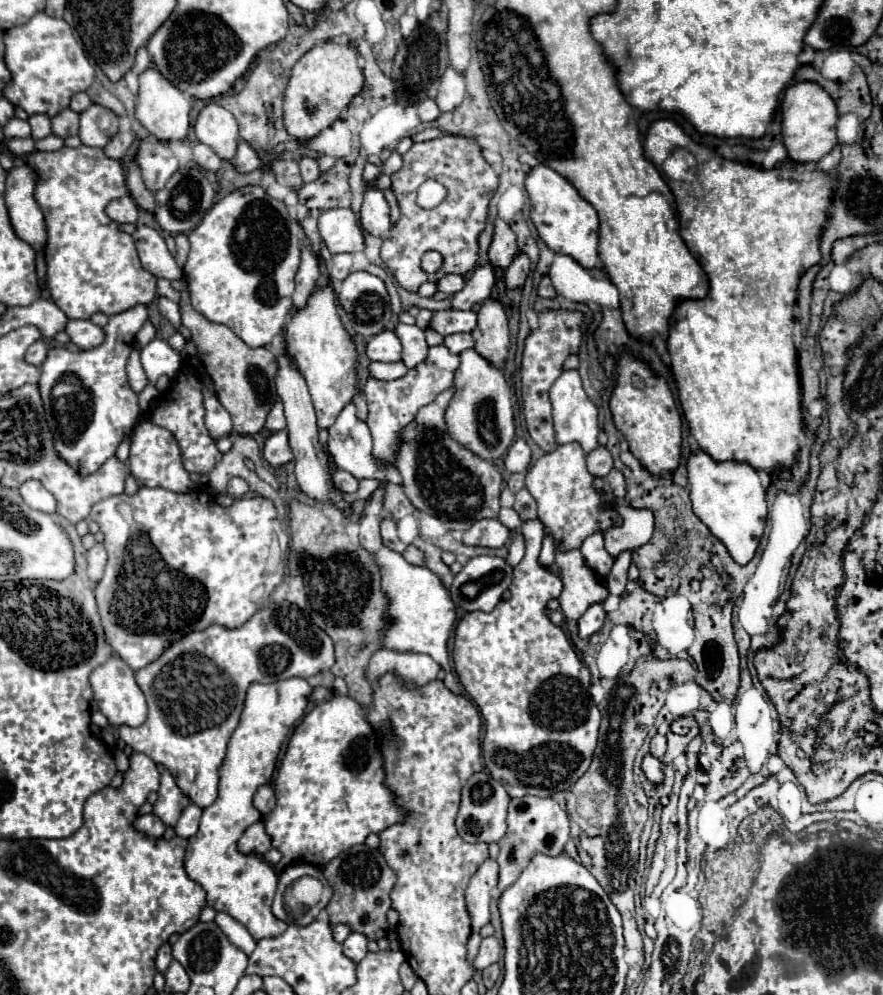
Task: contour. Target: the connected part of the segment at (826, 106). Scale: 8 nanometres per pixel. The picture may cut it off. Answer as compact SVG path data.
M806 80L786 88L782 98L782 140L790 160L806 164L818 162L822 156L826 156L838 144L836 122L838 122L836 102L830 98L830 94L826 94L822 86Z

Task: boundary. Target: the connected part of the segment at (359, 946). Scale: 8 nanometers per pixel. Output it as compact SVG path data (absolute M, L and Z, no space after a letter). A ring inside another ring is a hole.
M352 932L344 942L344 954L354 962L360 962L368 954L368 938L360 932Z

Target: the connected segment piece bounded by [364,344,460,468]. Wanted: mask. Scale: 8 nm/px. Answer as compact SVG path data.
M444 344L432 346L428 350L428 356L422 364L416 368L408 370L406 376L396 378L396 380L378 380L378 378L368 378L364 386L364 394L368 400L368 428L374 438L374 450L372 456L382 462L384 468L394 464L394 458L400 450L400 434L402 430L416 418L418 410L426 404L430 404L442 390L452 386L454 372L460 366L460 356L450 354Z

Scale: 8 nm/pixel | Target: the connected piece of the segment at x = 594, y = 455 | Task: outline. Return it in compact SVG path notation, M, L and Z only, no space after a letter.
M598 446L596 450L592 450L586 458L586 464L588 464L588 472L594 476L600 476L600 478L604 478L614 468L612 456L604 446Z

